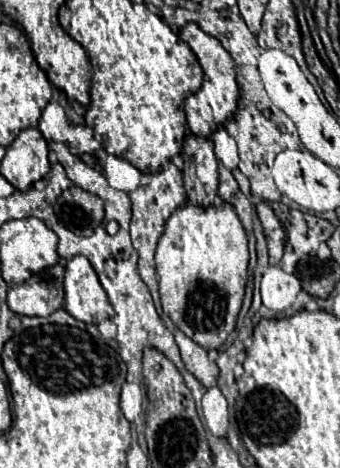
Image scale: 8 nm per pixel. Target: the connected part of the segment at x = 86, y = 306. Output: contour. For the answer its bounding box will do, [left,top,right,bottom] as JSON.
[64,256,114,324]

